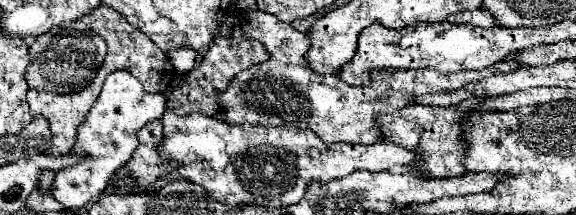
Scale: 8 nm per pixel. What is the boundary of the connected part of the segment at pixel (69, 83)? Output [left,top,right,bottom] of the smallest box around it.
[26,21,106,95]

